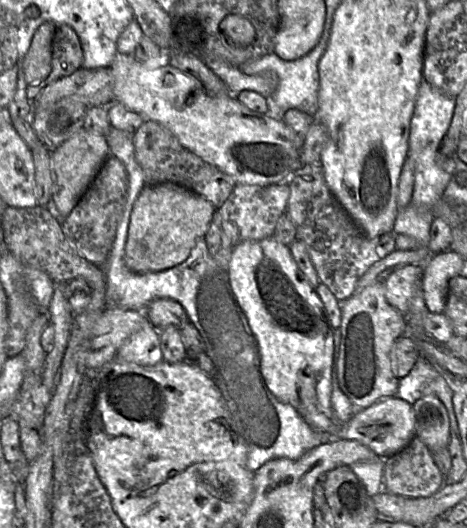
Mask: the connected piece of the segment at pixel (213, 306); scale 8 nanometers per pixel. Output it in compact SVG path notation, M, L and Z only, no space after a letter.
M117 128L110 129L107 135L110 155L118 158L125 166L128 175L128 194L122 220L117 229L116 238L109 258L105 263L105 280L107 286L106 307L116 306L128 310L144 312L147 306L158 298L173 299L181 304L188 315L189 321L192 322L199 331L205 343L205 353L214 364L215 374L212 379L221 391L234 423L234 428L246 447L247 467L252 472L256 472L262 465L270 460L278 458L295 460L306 452L335 440L328 432L312 429L292 406L276 398L267 387L261 373L258 345L247 319L231 289L228 272L222 269L211 257L206 246L205 238L201 238L195 243L189 257L183 263L172 268L149 273L133 273L127 268L125 264L125 246L131 213L136 193L144 187L143 171L136 161L134 154L133 136L134 133Z

